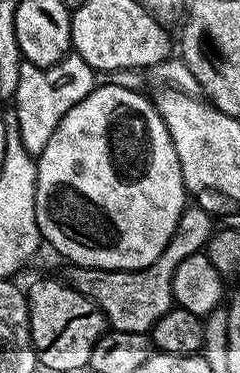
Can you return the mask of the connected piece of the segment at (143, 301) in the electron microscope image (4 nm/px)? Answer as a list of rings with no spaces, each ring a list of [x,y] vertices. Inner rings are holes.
[[[188,205],[179,218],[169,244],[161,256],[153,260],[153,264],[140,270],[93,270],[90,266],[75,266],[69,277],[69,285],[95,301],[110,329],[147,334],[155,327],[157,320],[165,316],[165,312],[173,309],[173,272],[177,272],[177,264],[188,256],[200,253],[212,235],[210,216],[199,206]]]

